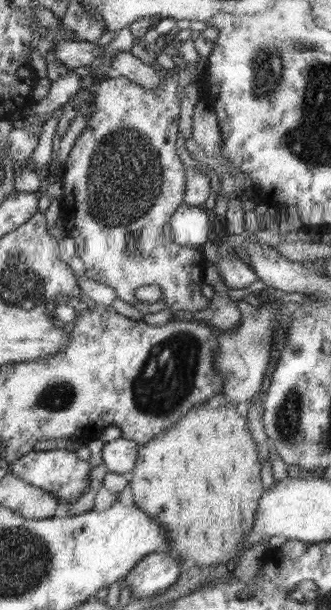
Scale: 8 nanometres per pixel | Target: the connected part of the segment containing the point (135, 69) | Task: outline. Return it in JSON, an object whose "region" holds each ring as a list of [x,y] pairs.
{"region":[[[119,51],[111,60],[113,73],[139,83],[147,90],[158,89],[162,76],[151,66],[144,64],[133,51]]]}

